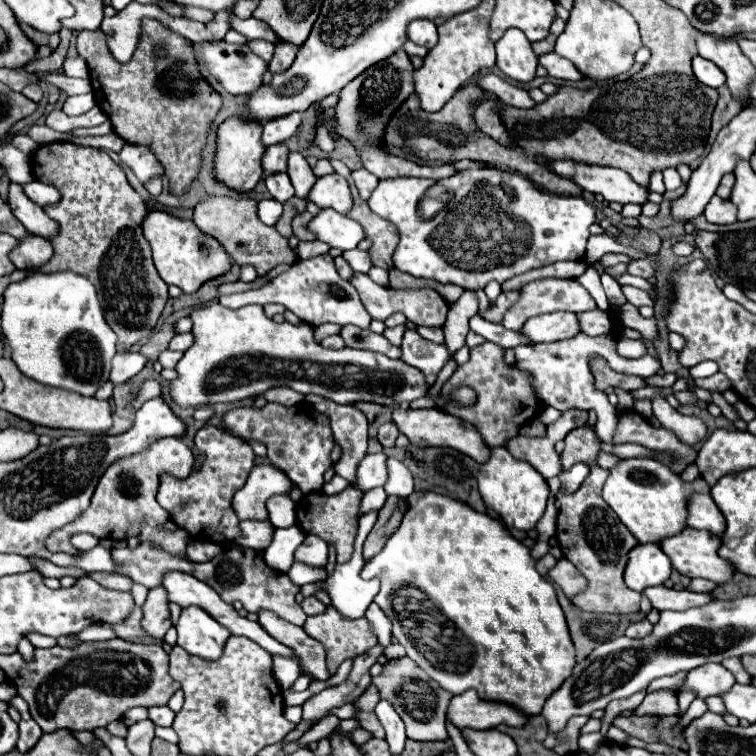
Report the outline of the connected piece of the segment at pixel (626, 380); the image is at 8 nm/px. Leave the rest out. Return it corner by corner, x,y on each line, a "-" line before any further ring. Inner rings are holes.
592,356
590,360
592,376
594,376
594,386
602,392
610,388
622,388
622,390
638,390
644,386
644,380
640,376
628,376
628,374
618,374
612,368
608,368
606,360
600,360
600,356

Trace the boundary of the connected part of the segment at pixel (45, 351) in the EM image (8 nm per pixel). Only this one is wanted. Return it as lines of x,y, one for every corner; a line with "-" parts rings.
32,272
20,282
12,282
4,292
2,304
2,334
10,348
10,358
28,378
42,382
46,386
66,388
84,396
94,396
94,392
108,382
110,362
116,354
116,334
106,324
96,290
88,278
74,272
54,272
42,274

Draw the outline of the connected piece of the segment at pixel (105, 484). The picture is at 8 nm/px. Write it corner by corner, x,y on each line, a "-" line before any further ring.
160,438
160,442
156,442
148,452
116,460
114,464
108,466
104,476
100,478
90,508
74,524
67,524
64,528
52,532
46,540
46,548
52,552
76,552
70,542
71,537
80,532
88,532
96,538
108,538
108,540
136,538
142,544
152,542
158,548
164,548
166,552
188,560
186,546
190,542
190,536
184,530
178,530
174,534
164,528
164,524
168,522
168,512
156,502
156,492
158,492
158,476
162,472
186,478
192,466
194,466
194,454
178,438

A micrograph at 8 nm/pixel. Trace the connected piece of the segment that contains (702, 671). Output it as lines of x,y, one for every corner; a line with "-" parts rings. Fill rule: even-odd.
704,664
700,668
694,668
686,674
684,682
674,688
674,694
692,690
698,698
706,698
706,696
720,696
724,692
728,692
734,684
734,676
722,666
722,664

